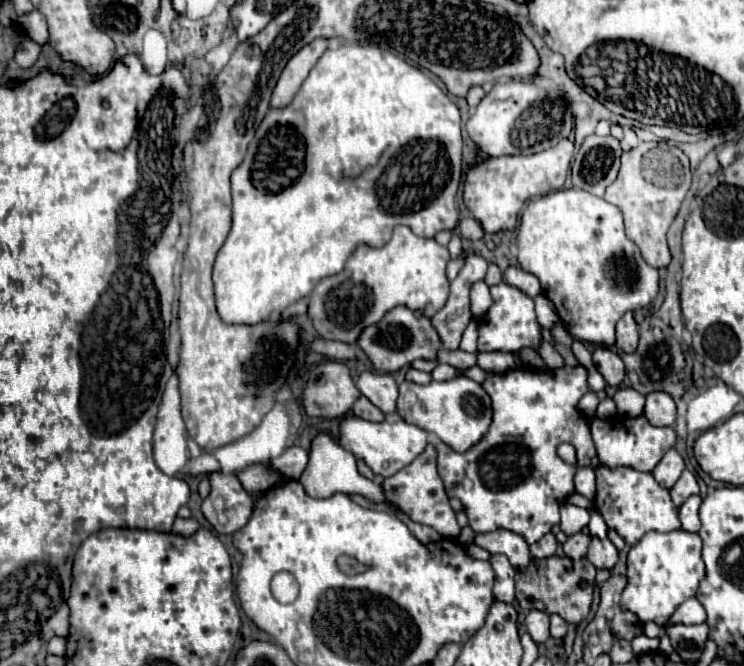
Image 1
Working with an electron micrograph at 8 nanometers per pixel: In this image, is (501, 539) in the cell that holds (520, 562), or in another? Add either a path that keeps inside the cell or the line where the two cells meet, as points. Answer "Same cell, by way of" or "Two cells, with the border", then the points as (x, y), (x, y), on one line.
Same cell, by way of (520, 543)

